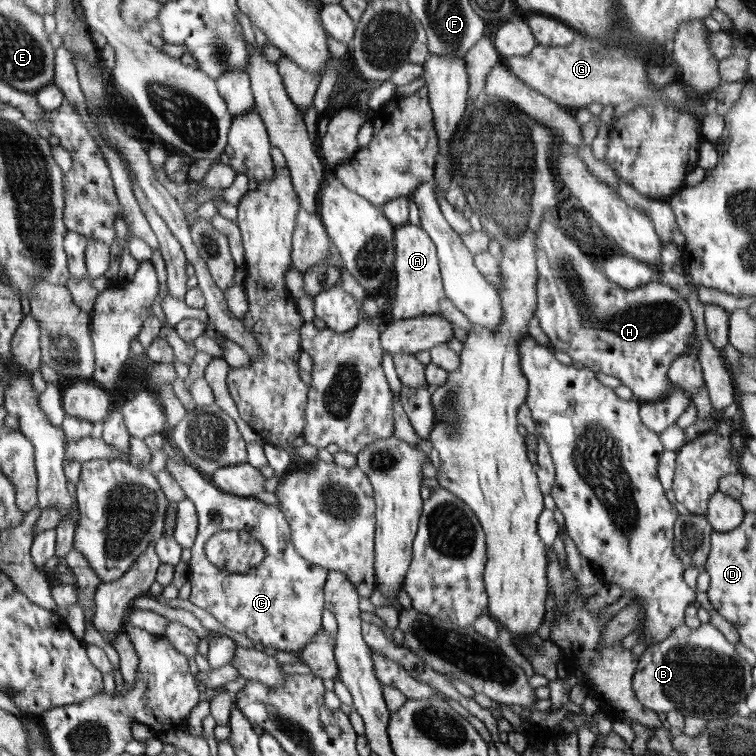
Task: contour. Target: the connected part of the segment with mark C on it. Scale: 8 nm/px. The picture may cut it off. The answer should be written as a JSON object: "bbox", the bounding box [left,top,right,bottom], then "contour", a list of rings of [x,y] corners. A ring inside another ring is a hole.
{"bbox":[165,456,328,653],"contour":[[[168,456],[165,470],[180,484],[180,488],[186,494],[186,499],[195,505],[199,516],[198,532],[195,543],[191,548],[191,558],[189,560],[191,594],[188,599],[190,602],[203,608],[206,612],[210,612],[226,628],[246,634],[254,643],[261,642],[264,647],[275,648],[286,653],[304,649],[306,644],[312,642],[314,635],[320,631],[320,626],[322,626],[322,610],[324,610],[325,597],[324,582],[327,582],[326,578],[328,578],[326,568],[304,560],[296,552],[296,548],[292,544],[291,526],[288,525],[286,517],[283,516],[277,506],[263,504],[255,496],[244,497],[226,493],[193,466],[187,463],[180,464],[172,456]],[[226,529],[250,533],[264,547],[264,551],[266,551],[265,561],[260,562],[254,568],[250,568],[248,572],[228,572],[228,570],[222,570],[222,568],[214,566],[206,558],[204,545],[213,534]]]}

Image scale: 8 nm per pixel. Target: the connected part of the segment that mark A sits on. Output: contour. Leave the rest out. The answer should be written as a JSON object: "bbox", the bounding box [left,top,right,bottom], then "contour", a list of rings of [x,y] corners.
{"bbox":[392,222,471,330],"contour":[[[410,222],[396,226],[395,232],[396,260],[396,292],[392,302],[394,320],[406,320],[418,316],[440,315],[464,330],[470,328],[471,322],[463,312],[454,308],[454,303],[447,296],[443,286],[442,269],[439,267],[438,249],[435,242],[422,226]]]}

